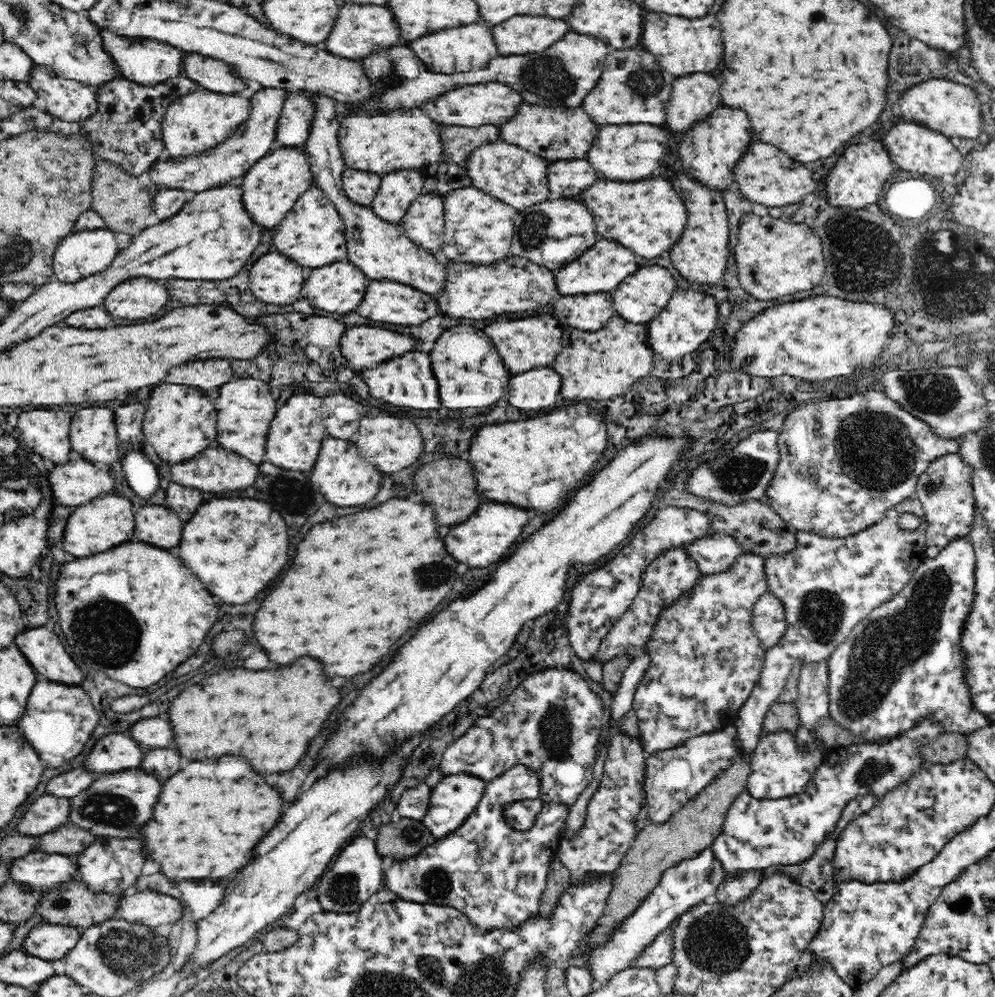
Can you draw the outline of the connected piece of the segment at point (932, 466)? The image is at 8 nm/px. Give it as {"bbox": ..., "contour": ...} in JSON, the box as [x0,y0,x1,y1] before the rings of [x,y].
{"bbox":[915,453,978,559],"contour":[[[942,453],[928,463],[928,468],[918,475],[915,498],[922,503],[928,524],[925,532],[927,559],[937,558],[954,540],[969,538],[978,512],[972,493],[971,468],[957,453]]]}

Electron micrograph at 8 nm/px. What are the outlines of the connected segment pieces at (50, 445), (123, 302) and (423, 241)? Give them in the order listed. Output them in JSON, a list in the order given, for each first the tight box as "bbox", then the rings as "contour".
[{"bbox":[18,410,73,464],"contour":[[[28,410],[18,414],[18,430],[24,444],[54,464],[63,463],[73,457],[68,442],[70,414],[54,410]]]},{"bbox":[104,276,166,318],"contour":[[[137,276],[119,282],[106,294],[104,310],[120,318],[154,316],[166,302],[166,288],[160,279]]]},{"bbox":[398,192,445,256],"contour":[[[424,192],[413,200],[398,225],[416,246],[441,256],[445,221],[439,194]]]}]

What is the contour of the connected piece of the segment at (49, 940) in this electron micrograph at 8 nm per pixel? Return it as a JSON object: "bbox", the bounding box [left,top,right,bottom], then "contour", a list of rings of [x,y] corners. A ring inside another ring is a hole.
{"bbox":[19,924,79,962],"contour":[[[40,924],[24,936],[19,950],[28,956],[52,962],[60,960],[78,938],[79,930],[74,928]]]}

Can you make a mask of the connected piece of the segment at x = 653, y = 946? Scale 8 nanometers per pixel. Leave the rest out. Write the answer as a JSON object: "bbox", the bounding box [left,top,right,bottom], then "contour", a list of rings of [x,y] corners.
{"bbox":[628,928,672,971],"contour":[[[670,928],[660,932],[651,944],[646,945],[636,958],[628,962],[628,969],[650,969],[650,971],[667,966],[672,962]]]}

